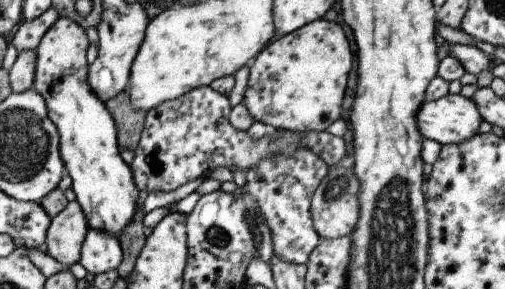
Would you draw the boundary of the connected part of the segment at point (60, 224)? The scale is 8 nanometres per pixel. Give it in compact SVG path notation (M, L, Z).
M76 200L68 202L64 211L51 219L45 239L47 254L65 266L78 263L88 231L88 221L80 204Z

